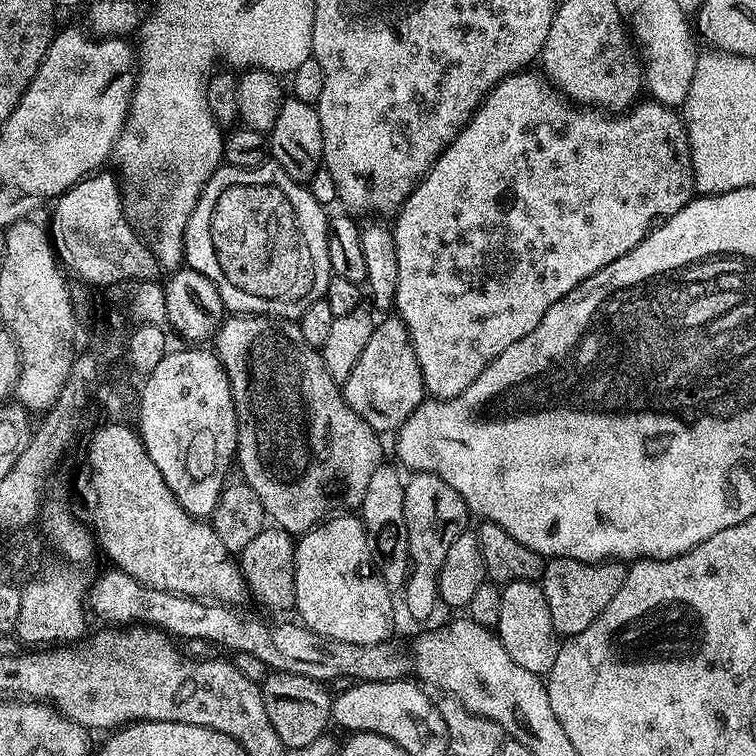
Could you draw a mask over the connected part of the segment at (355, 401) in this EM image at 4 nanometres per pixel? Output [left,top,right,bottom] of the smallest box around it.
[342,314,426,434]

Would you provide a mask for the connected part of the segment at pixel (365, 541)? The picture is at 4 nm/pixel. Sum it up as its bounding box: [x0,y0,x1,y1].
[295,515,394,644]

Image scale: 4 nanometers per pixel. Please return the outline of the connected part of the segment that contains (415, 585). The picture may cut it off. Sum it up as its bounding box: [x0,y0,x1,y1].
[402,472,470,622]

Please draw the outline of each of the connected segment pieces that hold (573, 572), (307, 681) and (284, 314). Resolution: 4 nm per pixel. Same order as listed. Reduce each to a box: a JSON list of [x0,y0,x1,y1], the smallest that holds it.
[[542,558,628,638],[262,672,333,749],[184,166,333,321]]

